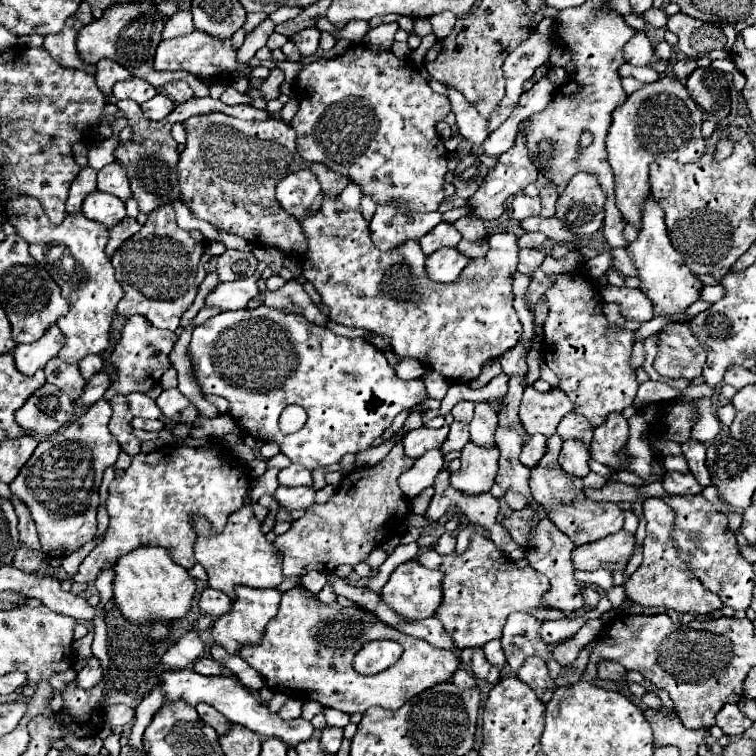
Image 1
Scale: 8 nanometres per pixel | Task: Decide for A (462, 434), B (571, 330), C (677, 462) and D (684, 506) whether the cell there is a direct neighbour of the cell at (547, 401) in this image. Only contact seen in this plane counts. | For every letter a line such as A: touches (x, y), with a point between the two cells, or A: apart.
A: apart
B: touches (567, 396)
C: apart
D: apart

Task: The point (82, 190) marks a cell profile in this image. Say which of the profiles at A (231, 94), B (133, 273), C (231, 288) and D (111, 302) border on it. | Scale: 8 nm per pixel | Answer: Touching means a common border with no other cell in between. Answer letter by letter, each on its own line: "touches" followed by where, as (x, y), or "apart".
A: apart
B: apart
C: apart
D: touches (72, 214)

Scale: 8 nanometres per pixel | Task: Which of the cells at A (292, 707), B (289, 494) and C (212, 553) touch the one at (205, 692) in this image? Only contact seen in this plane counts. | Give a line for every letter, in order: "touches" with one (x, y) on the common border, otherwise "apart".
A: touches (287, 719)
B: apart
C: apart

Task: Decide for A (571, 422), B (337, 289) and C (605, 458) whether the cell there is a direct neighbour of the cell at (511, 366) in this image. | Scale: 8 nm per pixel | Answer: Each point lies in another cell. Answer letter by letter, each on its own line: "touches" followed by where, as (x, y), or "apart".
A: apart
B: touches (509, 349)
C: apart

